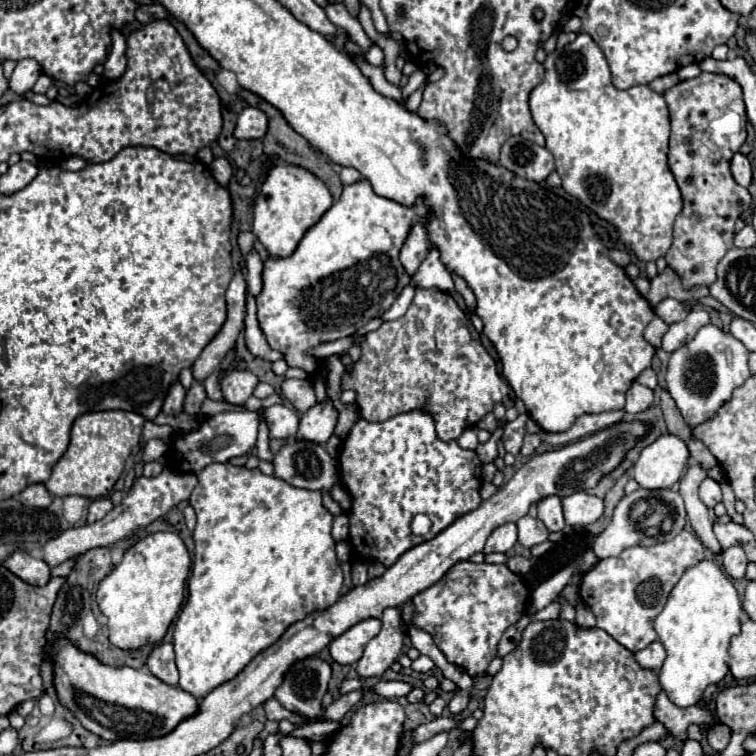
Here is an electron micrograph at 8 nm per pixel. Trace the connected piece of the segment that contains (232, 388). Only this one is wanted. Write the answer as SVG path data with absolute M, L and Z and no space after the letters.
M232 370L222 380L222 392L230 404L244 404L252 396L256 384L258 384L258 378L252 372Z

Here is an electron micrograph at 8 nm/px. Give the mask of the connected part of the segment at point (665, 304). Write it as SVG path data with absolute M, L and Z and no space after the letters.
M664 298L656 308L654 308L656 316L660 316L666 324L674 324L680 322L688 316L688 310L682 306L682 302L674 300L674 298Z

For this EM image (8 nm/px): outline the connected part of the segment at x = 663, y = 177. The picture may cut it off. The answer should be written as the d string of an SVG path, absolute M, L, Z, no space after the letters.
M578 34L578 38L562 50L548 54L544 68L546 76L530 92L528 104L534 124L546 138L546 148L554 154L562 188L594 210L600 218L612 222L620 232L620 240L630 246L640 260L658 260L672 244L672 226L682 210L680 190L666 164L670 120L662 94L648 86L616 90L612 86L608 62L588 34Z

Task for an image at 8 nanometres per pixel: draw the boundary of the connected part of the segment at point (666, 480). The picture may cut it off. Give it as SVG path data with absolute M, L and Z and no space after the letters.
M666 434L640 452L638 462L632 466L632 476L640 488L672 488L680 480L686 462L686 444L678 436Z

